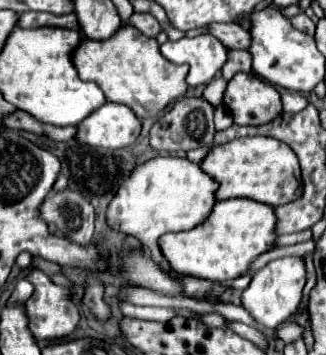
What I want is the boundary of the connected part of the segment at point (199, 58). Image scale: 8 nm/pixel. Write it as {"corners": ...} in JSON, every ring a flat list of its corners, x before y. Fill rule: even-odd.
{"corners":[[214,35,166,41,160,45,160,53,170,63,190,65,190,71,186,75,186,83,190,87,210,83,226,63,226,47]]}

